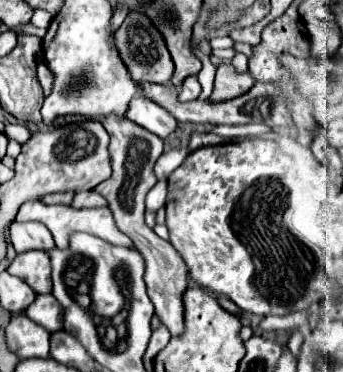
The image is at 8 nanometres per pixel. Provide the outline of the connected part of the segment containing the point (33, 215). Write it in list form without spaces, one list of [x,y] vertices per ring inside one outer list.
[[[27,201],[25,205],[21,205],[19,213],[17,213],[17,221],[41,221],[53,235],[55,239],[55,245],[59,249],[65,249],[69,245],[69,237],[75,233],[75,231],[85,231],[85,233],[91,233],[95,237],[101,237],[109,243],[115,243],[115,245],[127,245],[127,247],[133,247],[131,239],[127,235],[123,235],[115,221],[113,221],[113,215],[107,207],[93,207],[93,209],[73,209],[73,207],[67,207],[67,205],[45,205],[41,201]]]

